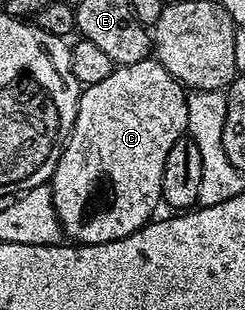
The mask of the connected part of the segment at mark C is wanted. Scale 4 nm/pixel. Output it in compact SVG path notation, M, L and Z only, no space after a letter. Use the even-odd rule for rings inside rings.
M149 56L138 64L116 66L106 79L80 92L78 112L68 143L52 173L52 203L65 239L82 246L122 240L140 230L157 213L162 199L162 168L166 156L188 128L188 94L161 62Z

